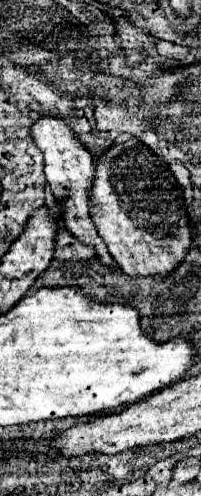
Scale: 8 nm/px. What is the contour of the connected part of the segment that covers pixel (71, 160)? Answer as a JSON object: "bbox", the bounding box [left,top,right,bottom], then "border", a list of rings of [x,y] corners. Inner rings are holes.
{"bbox":[30,117,116,265],"border":[[[40,117],[30,127],[30,137],[34,139],[36,147],[44,155],[46,179],[52,187],[52,193],[58,201],[62,201],[64,227],[68,231],[72,231],[72,235],[76,235],[82,243],[92,245],[98,251],[98,259],[102,263],[116,265],[114,259],[110,257],[106,245],[100,241],[100,237],[96,233],[96,227],[94,227],[94,223],[90,219],[90,213],[88,213],[88,193],[90,193],[90,185],[92,185],[92,179],[94,179],[94,161],[92,161],[92,155],[86,153],[84,143],[78,139],[78,135],[72,131],[72,127],[64,119],[58,119],[58,117]]]}

